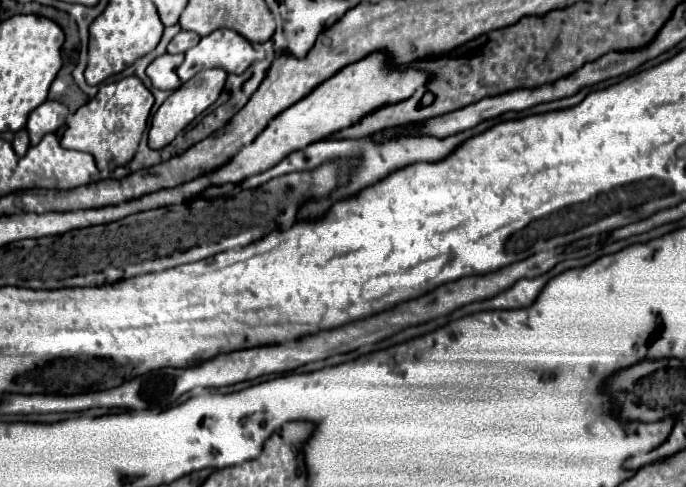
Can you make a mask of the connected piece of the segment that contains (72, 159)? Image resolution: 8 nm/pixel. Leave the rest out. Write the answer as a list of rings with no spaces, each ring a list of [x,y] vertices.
[[[54,133],[46,135],[42,143],[38,143],[36,147],[30,147],[30,151],[20,159],[18,169],[20,169],[20,179],[26,181],[26,189],[34,189],[34,187],[38,189],[76,189],[76,187],[82,187],[82,185],[88,185],[100,179],[94,157],[90,153],[62,149]]]

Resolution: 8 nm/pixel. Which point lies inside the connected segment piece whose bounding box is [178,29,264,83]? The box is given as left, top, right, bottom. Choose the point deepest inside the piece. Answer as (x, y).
(224, 48)

